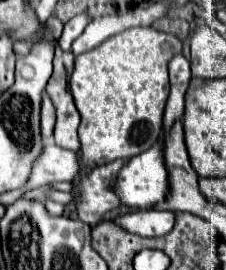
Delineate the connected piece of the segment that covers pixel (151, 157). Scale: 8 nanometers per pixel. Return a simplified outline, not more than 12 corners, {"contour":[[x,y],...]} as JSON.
{"contour":[[160,144],[130,158],[116,178],[124,206],[168,198]]}

